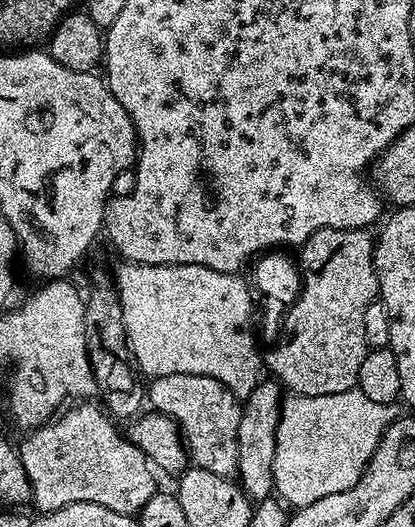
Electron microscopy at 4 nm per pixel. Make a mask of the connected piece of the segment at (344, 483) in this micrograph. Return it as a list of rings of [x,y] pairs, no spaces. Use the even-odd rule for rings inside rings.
[[[359,390],[325,396],[289,395],[280,409],[276,431],[272,471],[275,495],[297,509],[326,498],[326,494],[350,490],[360,481],[382,434],[397,415],[395,407],[370,402]]]

